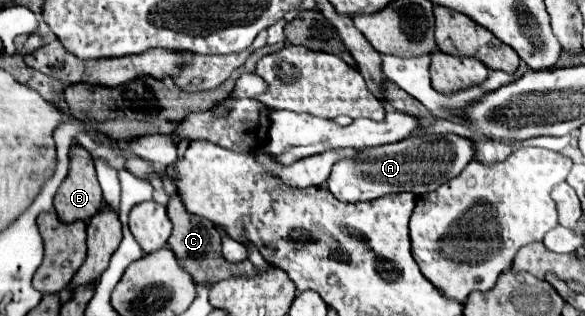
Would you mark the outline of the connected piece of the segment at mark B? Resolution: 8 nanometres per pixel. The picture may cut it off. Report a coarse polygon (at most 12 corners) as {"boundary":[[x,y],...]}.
{"boundary":[[71,149],[55,195],[61,223],[89,221],[103,197],[91,155]]}

